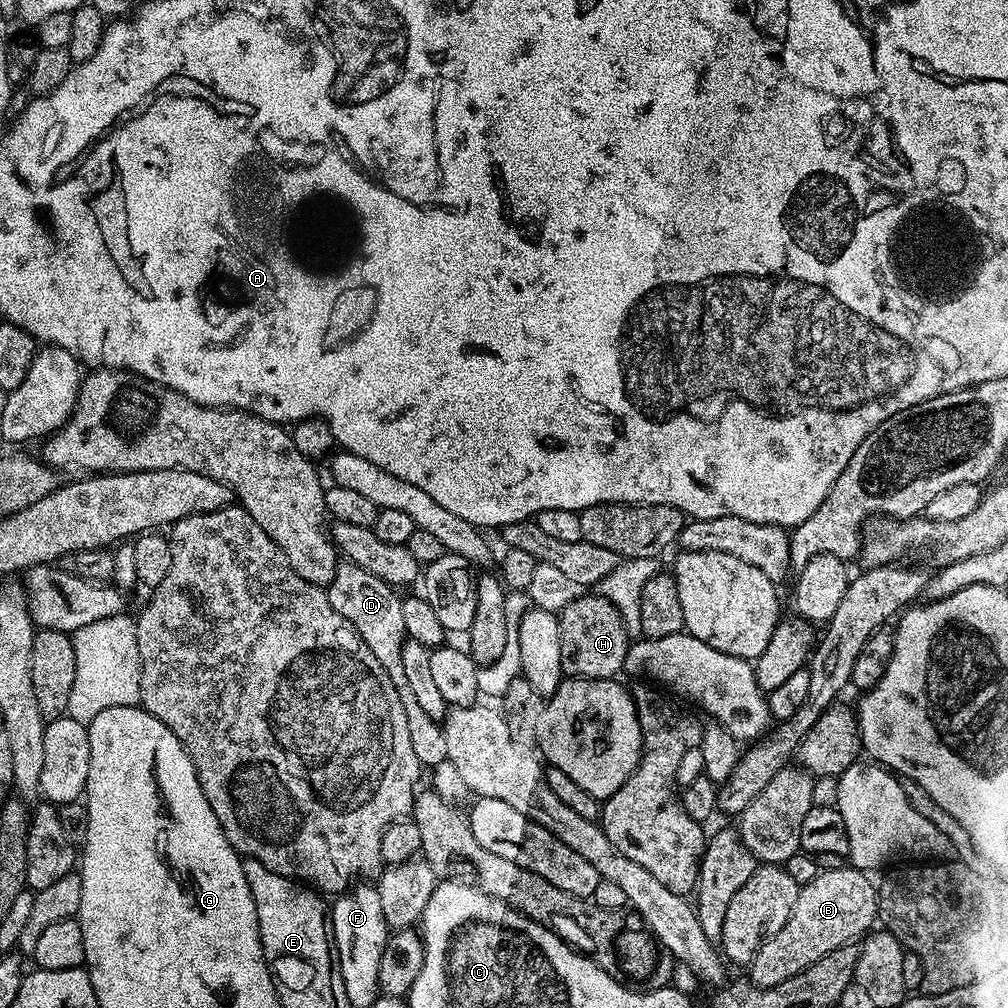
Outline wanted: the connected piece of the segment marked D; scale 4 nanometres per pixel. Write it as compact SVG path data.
M340 562L336 565L336 573L326 586L326 591L330 598L330 606L334 606L334 610L338 610L342 618L352 623L360 640L366 642L366 646L370 646L370 654L374 654L374 658L382 662L382 670L390 674L390 682L394 682L398 698L402 698L402 706L406 710L406 730L410 730L410 742L421 765L433 766L447 760L441 725L431 720L422 711L422 706L418 706L418 701L410 691L410 685L406 683L406 673L402 671L402 646L406 637L402 626L401 597L396 596L397 589L382 582L382 578L374 578L374 574L362 570L362 566Z

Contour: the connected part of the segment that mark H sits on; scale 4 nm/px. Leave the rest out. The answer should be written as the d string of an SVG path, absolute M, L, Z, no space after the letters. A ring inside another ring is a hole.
M581 594L570 606L566 606L560 617L560 649L562 650L562 670L565 677L582 680L610 680L619 677L624 672L624 663L628 653L630 637L628 627L622 622L622 614L606 598L599 594Z

